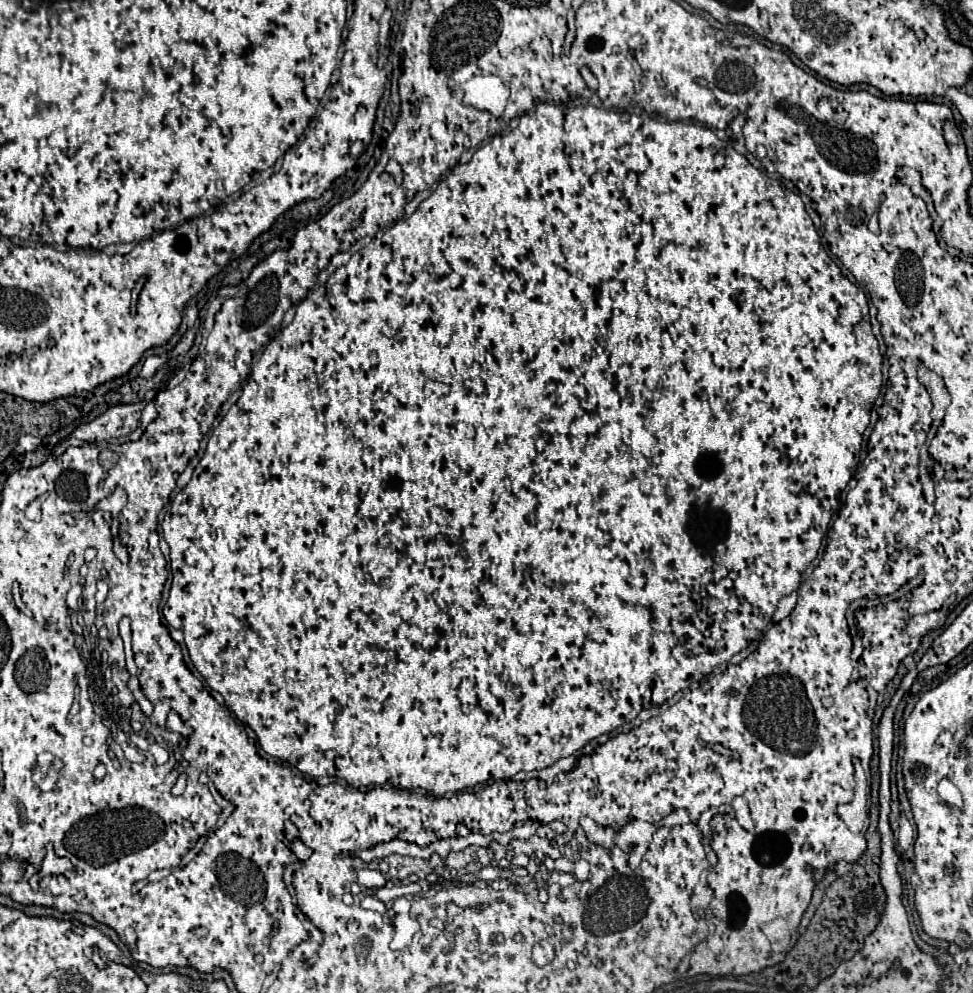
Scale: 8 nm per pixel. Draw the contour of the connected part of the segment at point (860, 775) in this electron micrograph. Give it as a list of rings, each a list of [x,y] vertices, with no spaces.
[[[854,760],[855,783],[854,798],[847,805],[839,805],[835,809],[835,815],[849,827],[853,833],[860,833],[868,819],[868,788],[869,783],[864,769],[859,760]]]

